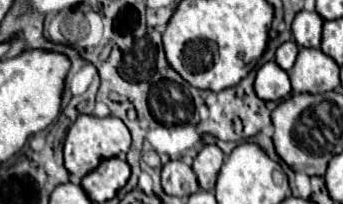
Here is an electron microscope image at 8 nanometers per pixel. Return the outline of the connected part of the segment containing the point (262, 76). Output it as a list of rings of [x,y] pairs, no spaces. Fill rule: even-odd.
[[[265,63],[255,77],[255,93],[263,101],[281,101],[291,93],[289,75],[275,63]]]

